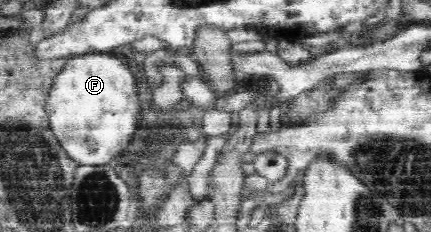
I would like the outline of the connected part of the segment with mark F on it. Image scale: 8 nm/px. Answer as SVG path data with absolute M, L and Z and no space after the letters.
M93 52L81 54L67 59L61 70L57 72L49 89L45 100L45 111L49 131L59 140L59 144L67 156L77 160L79 164L91 164L91 166L107 164L113 158L121 158L122 152L131 142L131 136L137 132L139 114L144 112L141 102L139 102L135 74L119 58L115 58L111 54L101 54L101 52L99 54Z

